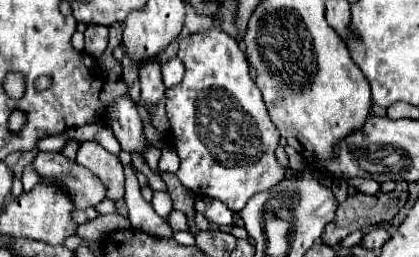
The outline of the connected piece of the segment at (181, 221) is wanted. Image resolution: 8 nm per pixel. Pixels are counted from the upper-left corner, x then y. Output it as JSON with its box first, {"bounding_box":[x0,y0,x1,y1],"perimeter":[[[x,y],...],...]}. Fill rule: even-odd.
{"bounding_box":[169,210,189,230],"perimeter":[[[175,210],[175,212],[169,216],[169,224],[171,224],[173,230],[189,230],[187,216],[185,216],[181,210]]]}

